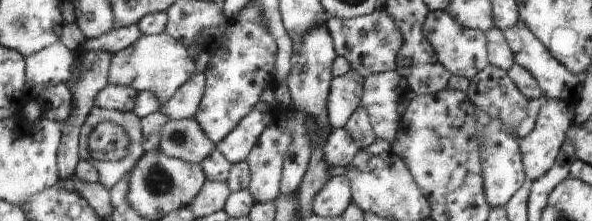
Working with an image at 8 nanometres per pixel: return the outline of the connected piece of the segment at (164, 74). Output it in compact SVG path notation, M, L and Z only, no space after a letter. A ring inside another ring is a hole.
M165 33L160 35L141 35L132 45L112 55L108 70L108 84L135 88L138 93L151 91L159 99L159 103L162 106L171 101L176 92L196 73L195 58L179 41L175 41L175 39L172 39L171 36Z

